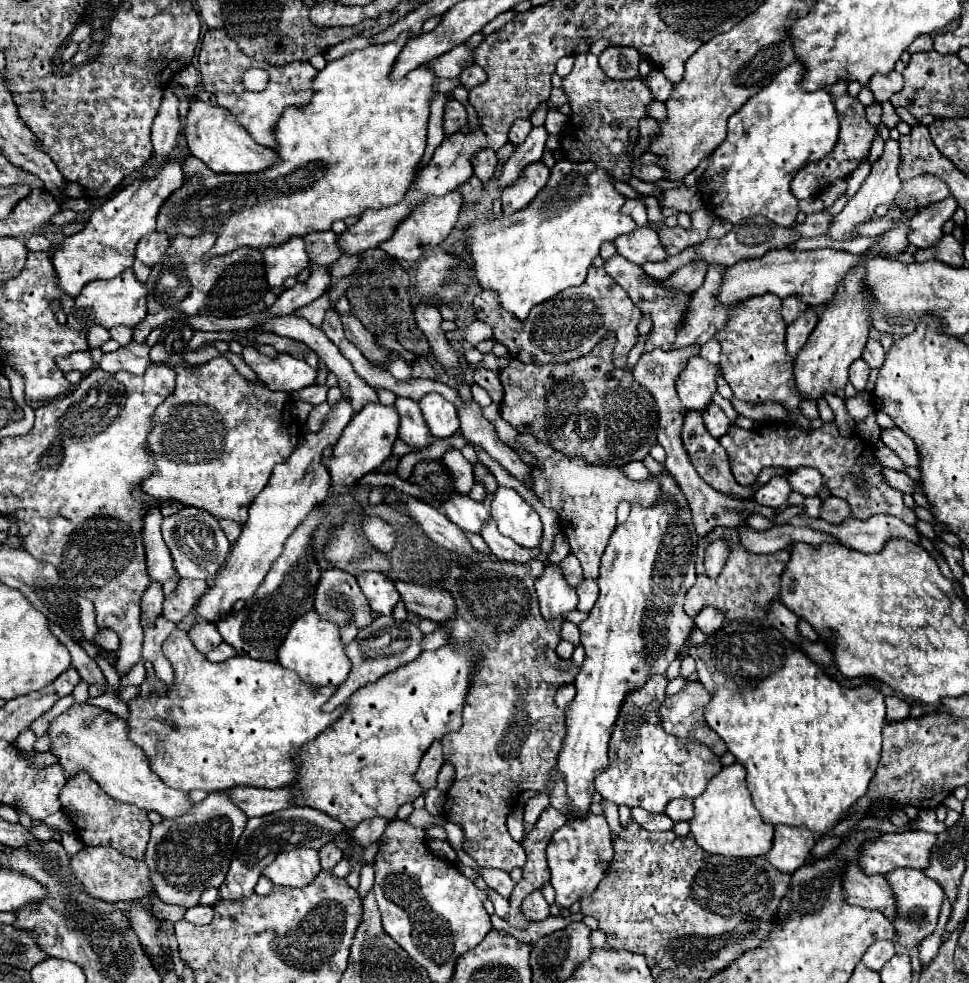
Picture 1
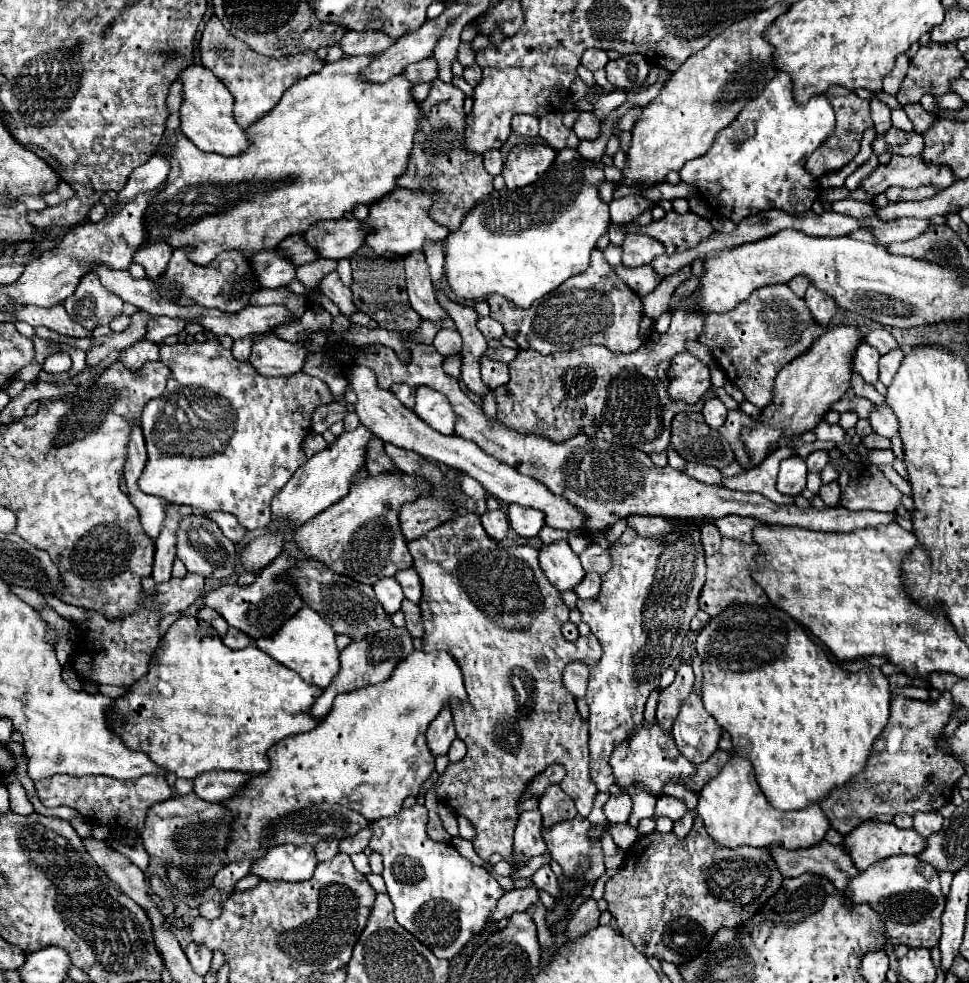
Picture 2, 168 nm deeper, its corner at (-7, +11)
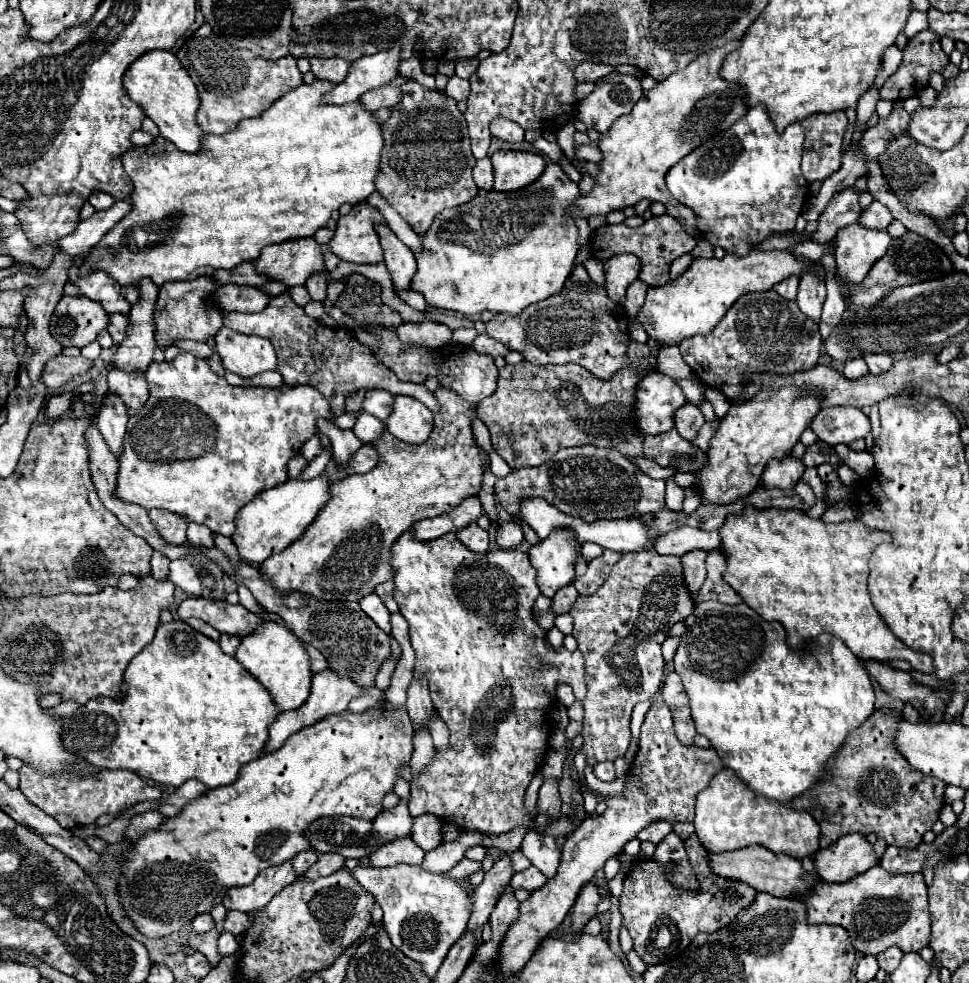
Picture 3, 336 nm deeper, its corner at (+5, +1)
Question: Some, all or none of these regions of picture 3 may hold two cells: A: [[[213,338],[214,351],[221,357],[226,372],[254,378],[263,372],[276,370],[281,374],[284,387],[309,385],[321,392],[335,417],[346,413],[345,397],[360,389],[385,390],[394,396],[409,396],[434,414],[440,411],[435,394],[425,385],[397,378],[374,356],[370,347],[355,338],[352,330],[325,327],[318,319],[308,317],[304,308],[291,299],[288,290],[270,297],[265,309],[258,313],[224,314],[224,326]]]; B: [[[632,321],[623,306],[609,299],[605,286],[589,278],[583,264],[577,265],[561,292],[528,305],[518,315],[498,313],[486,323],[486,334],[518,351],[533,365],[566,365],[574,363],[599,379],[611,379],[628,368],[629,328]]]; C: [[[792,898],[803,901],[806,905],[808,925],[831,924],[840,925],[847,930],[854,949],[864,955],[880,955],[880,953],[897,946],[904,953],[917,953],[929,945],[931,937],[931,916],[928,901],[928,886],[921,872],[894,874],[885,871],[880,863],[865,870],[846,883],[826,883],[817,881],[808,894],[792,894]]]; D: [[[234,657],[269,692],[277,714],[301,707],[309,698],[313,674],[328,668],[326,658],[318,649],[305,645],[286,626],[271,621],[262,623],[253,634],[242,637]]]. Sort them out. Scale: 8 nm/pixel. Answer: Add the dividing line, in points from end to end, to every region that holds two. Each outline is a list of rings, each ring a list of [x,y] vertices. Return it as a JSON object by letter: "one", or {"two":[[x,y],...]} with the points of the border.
{"A":{"two":[[223,326],[229,326],[235,331],[246,334],[264,336],[275,352],[276,369]]},"B":"one","C":"one","D":{"two":[[305,645],[309,658],[309,668],[312,674]]}}

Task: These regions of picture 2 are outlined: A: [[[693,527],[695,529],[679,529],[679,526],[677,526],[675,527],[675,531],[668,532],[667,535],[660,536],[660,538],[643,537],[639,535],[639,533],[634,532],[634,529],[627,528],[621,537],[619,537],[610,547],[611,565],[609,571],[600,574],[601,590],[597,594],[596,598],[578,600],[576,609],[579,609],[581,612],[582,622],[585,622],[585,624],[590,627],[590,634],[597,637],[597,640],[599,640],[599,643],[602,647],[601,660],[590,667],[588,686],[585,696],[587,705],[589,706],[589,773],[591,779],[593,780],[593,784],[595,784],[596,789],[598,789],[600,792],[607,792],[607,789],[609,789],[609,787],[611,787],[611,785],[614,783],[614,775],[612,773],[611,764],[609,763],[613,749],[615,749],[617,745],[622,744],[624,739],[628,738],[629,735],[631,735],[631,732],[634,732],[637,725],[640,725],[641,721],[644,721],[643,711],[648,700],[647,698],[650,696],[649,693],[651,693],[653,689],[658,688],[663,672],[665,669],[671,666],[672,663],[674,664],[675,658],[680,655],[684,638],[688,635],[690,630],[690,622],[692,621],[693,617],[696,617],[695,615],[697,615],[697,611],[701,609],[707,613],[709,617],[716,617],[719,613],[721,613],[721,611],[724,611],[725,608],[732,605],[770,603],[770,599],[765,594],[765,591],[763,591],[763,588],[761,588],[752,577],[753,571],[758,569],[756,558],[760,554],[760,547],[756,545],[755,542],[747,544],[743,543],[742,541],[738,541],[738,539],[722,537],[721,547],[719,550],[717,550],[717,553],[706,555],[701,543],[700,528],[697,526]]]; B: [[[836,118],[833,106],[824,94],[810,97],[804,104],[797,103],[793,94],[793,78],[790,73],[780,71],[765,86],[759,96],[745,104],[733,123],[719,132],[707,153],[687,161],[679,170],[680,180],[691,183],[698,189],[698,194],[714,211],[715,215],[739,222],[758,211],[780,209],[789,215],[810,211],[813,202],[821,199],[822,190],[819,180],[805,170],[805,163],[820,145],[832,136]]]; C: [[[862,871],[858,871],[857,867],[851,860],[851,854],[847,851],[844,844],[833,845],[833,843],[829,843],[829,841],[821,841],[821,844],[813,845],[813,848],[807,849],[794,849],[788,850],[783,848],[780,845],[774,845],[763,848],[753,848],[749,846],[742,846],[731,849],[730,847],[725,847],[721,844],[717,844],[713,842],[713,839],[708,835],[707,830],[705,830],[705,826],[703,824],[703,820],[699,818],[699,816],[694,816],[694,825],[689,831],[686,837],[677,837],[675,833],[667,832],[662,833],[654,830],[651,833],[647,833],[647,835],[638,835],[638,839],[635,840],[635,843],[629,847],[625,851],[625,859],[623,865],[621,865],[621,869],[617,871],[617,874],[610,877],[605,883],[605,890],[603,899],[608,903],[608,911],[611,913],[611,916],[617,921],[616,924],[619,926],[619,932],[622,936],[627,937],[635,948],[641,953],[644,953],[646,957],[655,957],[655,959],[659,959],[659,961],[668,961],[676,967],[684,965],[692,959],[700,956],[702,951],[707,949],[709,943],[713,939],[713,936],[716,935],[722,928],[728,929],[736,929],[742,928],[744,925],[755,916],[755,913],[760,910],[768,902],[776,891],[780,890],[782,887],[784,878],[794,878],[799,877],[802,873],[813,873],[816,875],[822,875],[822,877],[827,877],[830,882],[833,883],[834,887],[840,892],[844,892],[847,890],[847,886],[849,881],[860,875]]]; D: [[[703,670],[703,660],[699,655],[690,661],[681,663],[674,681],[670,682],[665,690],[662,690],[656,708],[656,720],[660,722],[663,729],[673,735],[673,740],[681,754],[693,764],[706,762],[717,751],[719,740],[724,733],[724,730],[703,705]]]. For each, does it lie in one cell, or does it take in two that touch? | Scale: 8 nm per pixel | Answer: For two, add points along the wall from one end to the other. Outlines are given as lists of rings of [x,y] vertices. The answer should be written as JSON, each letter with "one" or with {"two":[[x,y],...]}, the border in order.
{"A":{"two":[[706,555],[704,557],[705,578],[697,598],[699,609]]},"B":"one","C":{"two":[[770,848],[770,854],[784,877]]},"D":{"two":[[689,661],[693,674],[693,685],[690,693],[682,701],[672,720],[670,732]]}}

